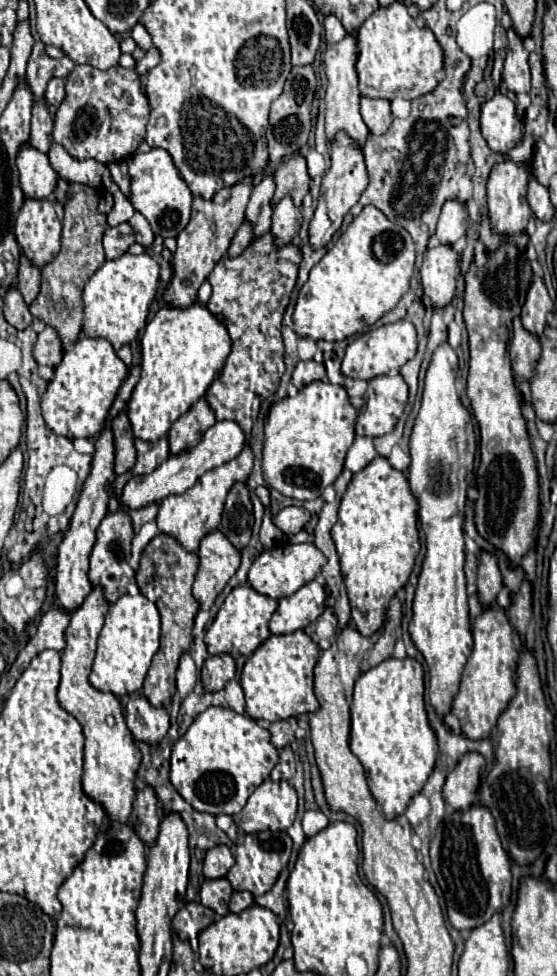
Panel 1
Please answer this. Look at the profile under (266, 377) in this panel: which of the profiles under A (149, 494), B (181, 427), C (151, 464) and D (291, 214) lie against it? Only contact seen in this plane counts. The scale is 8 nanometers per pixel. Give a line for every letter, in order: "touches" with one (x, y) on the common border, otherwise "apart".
A: touches (236, 424)
B: touches (210, 408)
C: apart
D: touches (278, 245)

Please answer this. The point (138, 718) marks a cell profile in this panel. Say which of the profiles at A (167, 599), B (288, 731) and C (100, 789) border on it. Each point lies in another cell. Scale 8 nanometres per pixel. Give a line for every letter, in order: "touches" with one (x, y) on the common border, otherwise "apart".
A: touches (150, 703)
B: apart
C: touches (127, 726)

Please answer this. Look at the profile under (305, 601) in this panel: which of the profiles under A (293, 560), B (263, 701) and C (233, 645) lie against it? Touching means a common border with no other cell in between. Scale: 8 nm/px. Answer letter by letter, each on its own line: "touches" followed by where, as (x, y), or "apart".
A: touches (298, 589)
B: touches (289, 632)
C: touches (271, 616)

